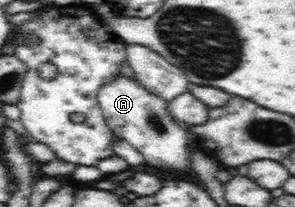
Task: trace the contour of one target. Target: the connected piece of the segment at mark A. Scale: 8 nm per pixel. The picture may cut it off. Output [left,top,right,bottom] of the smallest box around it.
[97,77,191,175]

